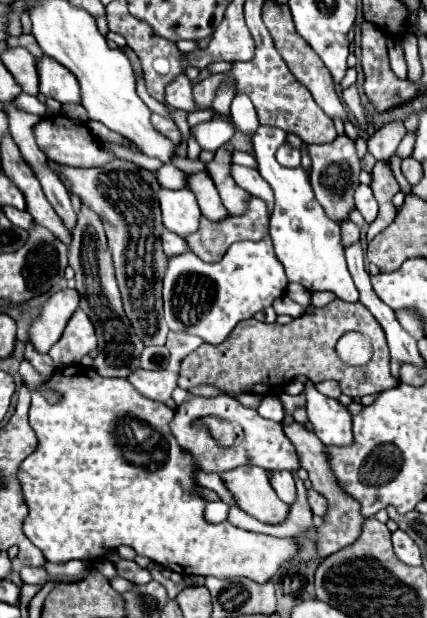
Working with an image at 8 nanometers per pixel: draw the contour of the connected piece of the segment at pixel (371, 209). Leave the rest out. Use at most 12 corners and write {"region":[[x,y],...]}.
{"region":[[361,184],[355,206],[370,224],[378,216],[378,204],[370,186]]}

